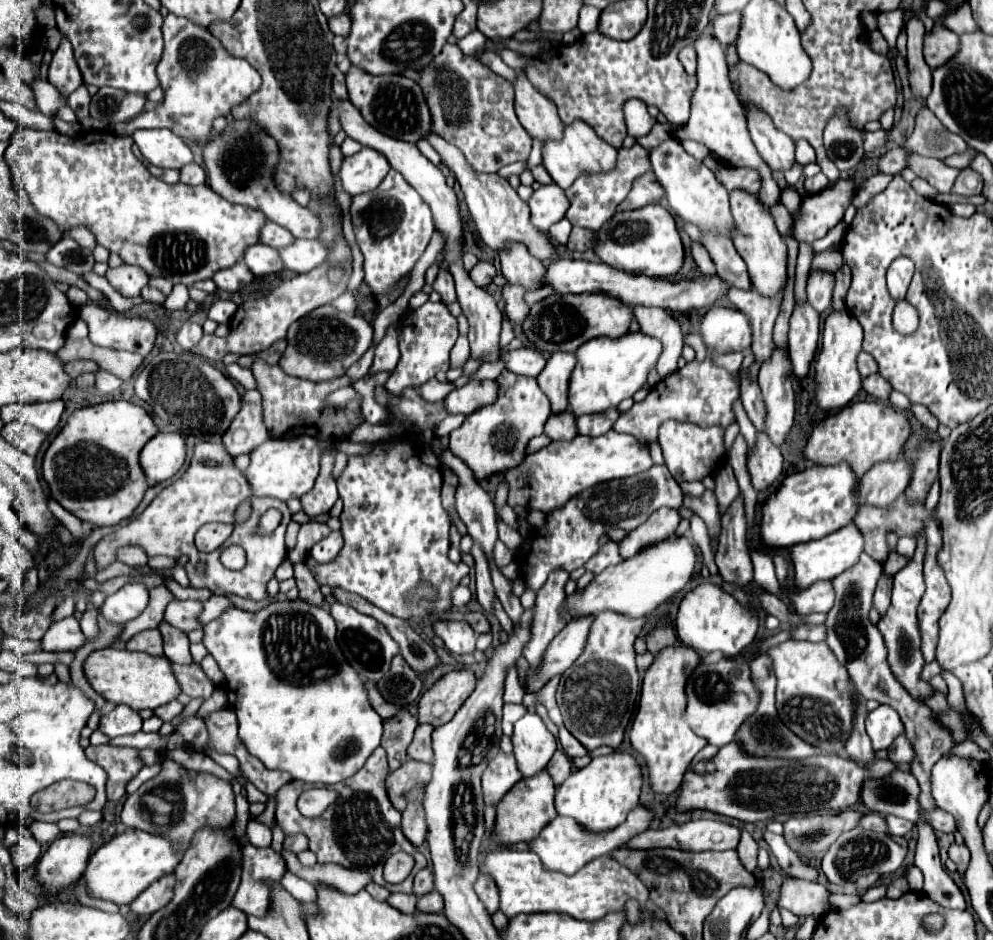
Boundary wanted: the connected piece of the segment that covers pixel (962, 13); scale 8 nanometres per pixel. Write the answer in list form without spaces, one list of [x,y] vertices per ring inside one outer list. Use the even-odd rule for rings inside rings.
[[[967,1],[961,5],[961,9],[959,9],[957,13],[943,15],[941,23],[943,23],[947,29],[955,31],[957,35],[961,35],[961,33],[969,33],[969,31],[975,31],[975,29],[977,29],[977,23],[975,23],[973,17],[971,17],[971,9],[969,9]]]

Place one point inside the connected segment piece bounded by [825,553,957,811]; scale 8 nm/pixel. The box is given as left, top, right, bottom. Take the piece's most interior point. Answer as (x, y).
(857, 643)

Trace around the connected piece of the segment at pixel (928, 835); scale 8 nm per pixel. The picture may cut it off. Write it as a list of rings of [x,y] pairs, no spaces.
[[[917,823],[917,853],[915,865],[921,869],[925,877],[923,891],[943,907],[949,909],[965,909],[965,897],[955,881],[947,875],[941,865],[939,851],[937,851],[937,837],[935,831],[927,823]]]

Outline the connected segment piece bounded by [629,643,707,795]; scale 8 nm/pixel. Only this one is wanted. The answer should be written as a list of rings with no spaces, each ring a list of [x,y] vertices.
[[[675,643],[671,647],[661,649],[655,655],[655,661],[645,671],[643,685],[641,685],[641,699],[639,711],[631,725],[629,737],[633,749],[645,759],[649,767],[649,777],[653,791],[657,793],[673,793],[679,789],[683,773],[687,771],[693,757],[707,745],[707,739],[701,739],[693,733],[689,723],[685,721],[685,679],[689,679],[689,671],[701,663],[701,657],[691,647],[683,643]]]

